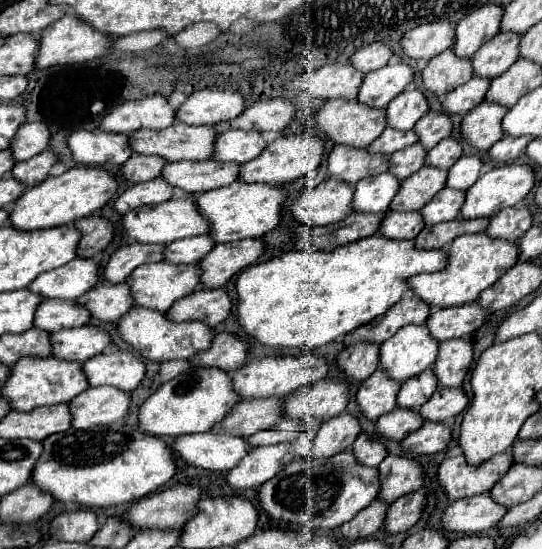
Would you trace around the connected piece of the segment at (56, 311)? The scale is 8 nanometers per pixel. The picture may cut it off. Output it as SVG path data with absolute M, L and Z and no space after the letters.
M50 298L42 302L34 318L34 326L48 332L58 332L62 328L76 328L88 322L90 312L86 310L86 306L78 304L78 300L60 300L60 298Z

